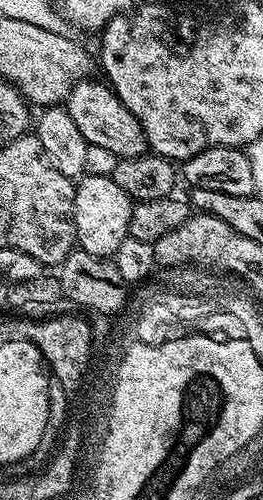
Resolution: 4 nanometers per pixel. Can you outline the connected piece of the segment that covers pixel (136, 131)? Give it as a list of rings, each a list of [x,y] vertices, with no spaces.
[[[87,77],[77,83],[68,93],[64,104],[68,117],[72,117],[72,122],[79,127],[80,133],[84,133],[84,141],[109,149],[111,153],[116,153],[119,160],[147,154],[146,134],[140,121],[136,121],[136,117],[128,113],[128,109],[114,96],[114,92],[105,82],[91,81],[92,79]]]

